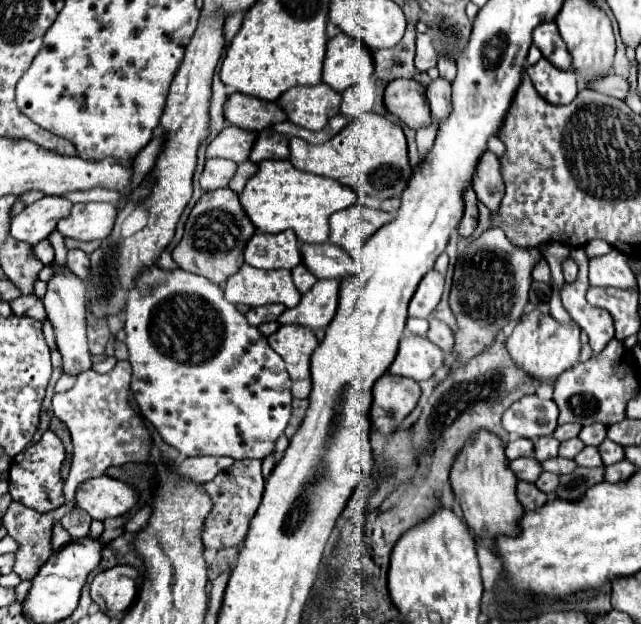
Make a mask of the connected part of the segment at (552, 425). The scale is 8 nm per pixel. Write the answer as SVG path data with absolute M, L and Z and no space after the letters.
M536 394L520 398L514 402L502 418L502 424L508 432L538 440L540 436L550 436L556 430L558 420L558 406L554 400L542 400Z

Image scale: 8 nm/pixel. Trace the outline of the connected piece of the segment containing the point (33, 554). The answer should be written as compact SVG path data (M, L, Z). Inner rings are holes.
M12 502L12 504L10 504L10 508L8 508L8 512L4 514L2 522L4 522L8 534L19 544L18 552L16 552L14 572L16 572L20 578L34 578L36 572L38 572L38 568L48 560L50 554L52 554L52 526L54 526L54 522L60 522L60 520L64 518L64 514L72 512L72 508L76 508L76 502L72 502L72 504L62 504L60 508L56 508L56 510L52 510L52 512L40 514L40 512L32 510L32 508L26 508L26 506L20 504L20 502Z

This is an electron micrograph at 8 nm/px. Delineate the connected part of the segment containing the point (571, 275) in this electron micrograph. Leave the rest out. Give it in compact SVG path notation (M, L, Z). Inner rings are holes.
M572 258L564 260L562 270L564 270L564 280L566 282L576 282L576 278L578 278L578 266L576 266L576 262Z

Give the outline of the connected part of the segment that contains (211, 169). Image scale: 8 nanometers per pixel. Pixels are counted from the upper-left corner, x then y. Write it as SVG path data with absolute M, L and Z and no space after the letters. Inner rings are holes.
M206 158L204 172L200 176L200 186L204 190L216 190L216 188L226 188L230 178L234 176L238 164L232 160L224 158Z

